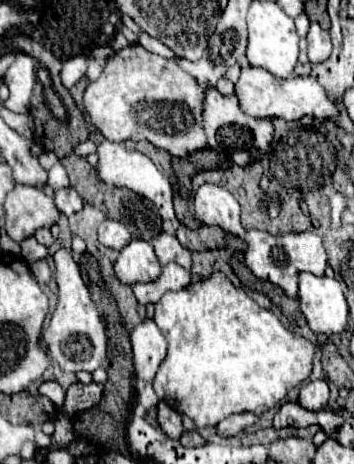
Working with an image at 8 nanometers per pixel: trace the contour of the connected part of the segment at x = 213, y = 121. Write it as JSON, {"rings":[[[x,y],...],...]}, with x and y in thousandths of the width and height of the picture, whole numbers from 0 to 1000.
{"rings":[[[605,185],[576,190],[576,246],[571,276],[588,297],[588,315],[644,332],[667,353],[695,358],[701,349],[746,336],[768,306],[768,263],[757,254],[712,254],[689,246],[672,228],[667,207],[627,207]]]}

